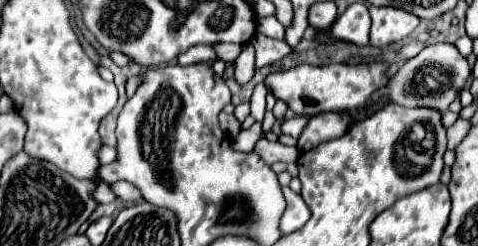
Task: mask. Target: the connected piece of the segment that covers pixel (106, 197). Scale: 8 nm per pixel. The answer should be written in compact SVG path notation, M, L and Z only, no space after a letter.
M98 184L96 192L94 192L94 200L98 204L108 204L108 202L114 202L116 200L116 194L110 190L108 184Z

